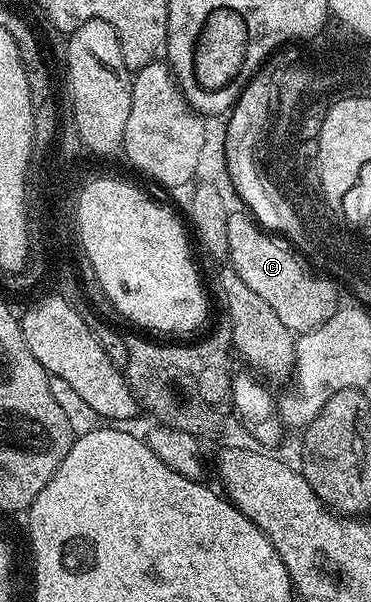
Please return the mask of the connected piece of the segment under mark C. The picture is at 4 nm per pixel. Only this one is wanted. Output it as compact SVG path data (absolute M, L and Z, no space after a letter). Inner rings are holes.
M249 213L228 214L227 238L229 265L234 267L240 280L244 280L244 284L248 284L248 288L252 288L252 292L256 292L256 296L260 296L260 300L264 300L264 304L269 304L272 312L280 316L280 324L295 335L301 336L320 328L320 324L340 309L339 287L329 277L311 269L302 254L281 234L263 228Z

